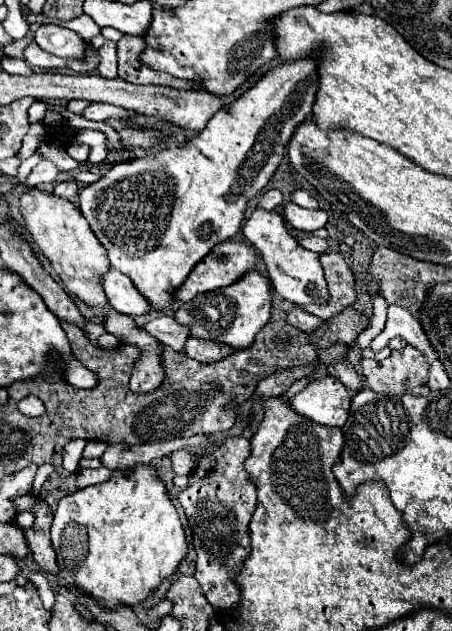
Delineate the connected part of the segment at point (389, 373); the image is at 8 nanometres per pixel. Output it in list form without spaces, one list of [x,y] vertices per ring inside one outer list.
[[[406,345],[404,349],[392,351],[394,361],[390,357],[384,361],[376,359],[362,359],[360,365],[364,369],[366,385],[380,395],[426,395],[428,389],[428,369],[430,363],[426,355],[412,347]]]

